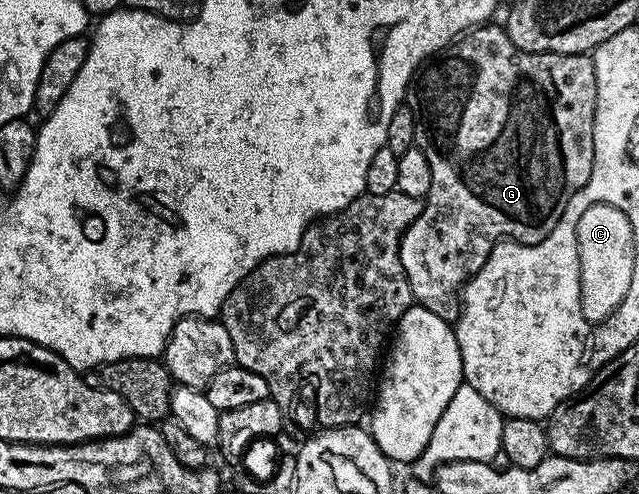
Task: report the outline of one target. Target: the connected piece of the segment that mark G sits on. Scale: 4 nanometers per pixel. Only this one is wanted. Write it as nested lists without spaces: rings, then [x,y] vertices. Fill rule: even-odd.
[[[485,23],[476,26],[475,29],[468,30],[467,33],[456,38],[451,45],[447,45],[445,49],[440,49],[433,55],[427,57],[421,65],[414,71],[414,75],[408,84],[406,94],[406,104],[410,107],[410,111],[414,115],[414,145],[422,151],[422,155],[426,155],[426,160],[430,162],[430,191],[428,196],[423,198],[424,206],[422,207],[422,215],[418,215],[418,219],[414,219],[414,223],[410,223],[410,227],[402,235],[400,240],[400,258],[402,259],[402,271],[406,271],[406,279],[410,283],[410,291],[415,304],[426,307],[426,311],[434,311],[434,315],[438,315],[438,319],[454,323],[460,317],[460,306],[462,304],[462,290],[467,285],[471,277],[475,277],[478,271],[482,271],[482,267],[486,263],[486,259],[490,259],[492,249],[499,245],[501,241],[519,241],[521,245],[533,245],[542,239],[546,239],[546,235],[550,235],[550,231],[554,231],[554,227],[558,223],[558,219],[562,219],[562,211],[566,211],[566,203],[570,203],[572,196],[580,190],[584,184],[590,179],[590,171],[594,163],[594,111],[596,110],[596,76],[594,75],[594,63],[591,56],[582,53],[531,53],[530,51],[522,51],[518,47],[514,47],[514,43],[510,43],[510,35],[507,28],[500,29],[493,23]]]

